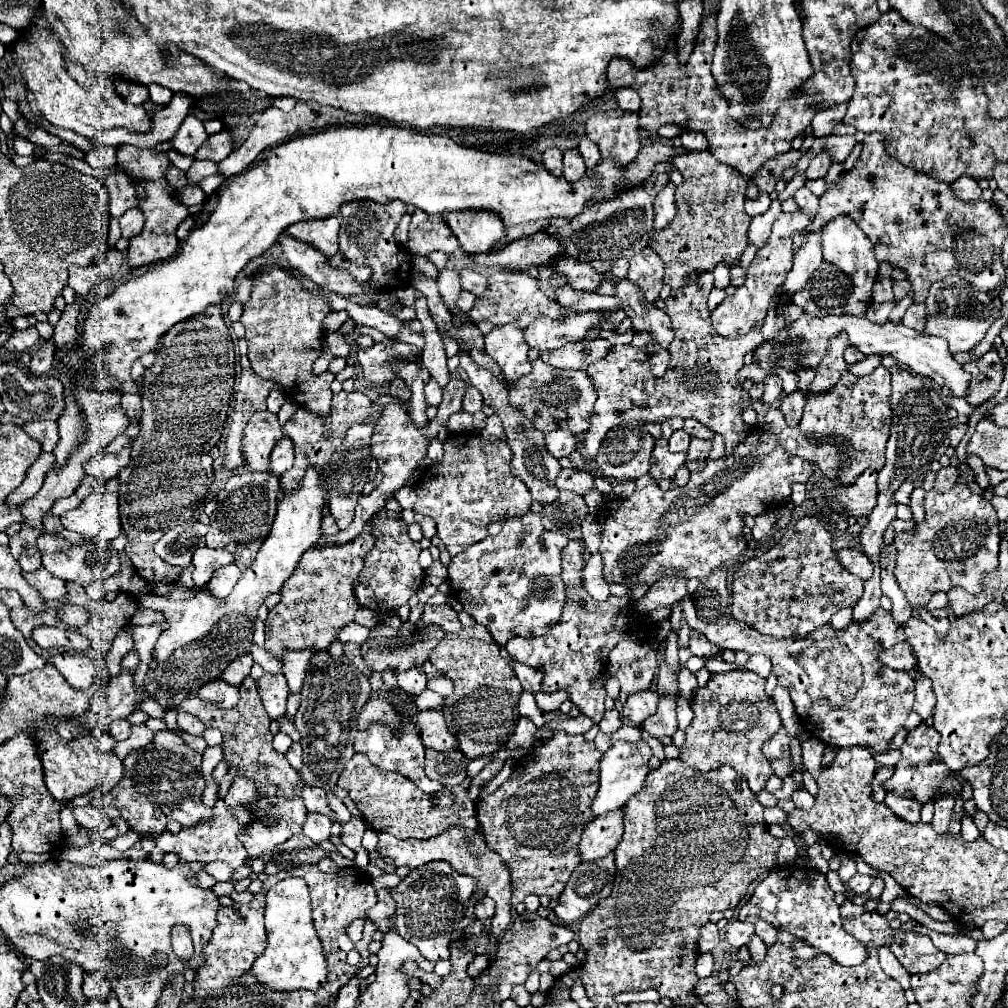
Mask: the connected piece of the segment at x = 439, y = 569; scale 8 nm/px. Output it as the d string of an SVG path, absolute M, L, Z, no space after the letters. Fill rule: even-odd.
M439 560L434 561L431 566L425 571L423 576L424 584L430 583L435 586L446 582L448 580L447 567L443 565ZM426 577L426 581L425 581Z

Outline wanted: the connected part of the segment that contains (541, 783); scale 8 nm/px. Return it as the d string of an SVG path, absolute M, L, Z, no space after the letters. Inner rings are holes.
M557 731L553 739L543 741L543 747L531 749L525 757L521 757L515 763L511 777L497 791L479 797L477 819L481 823L487 845L497 851L511 869L513 907L523 903L527 895L549 895L551 899L555 899L557 895L561 895L571 873L581 863L581 833L585 825L595 819L595 815L591 813L591 803L599 789L599 759L601 751L597 751L591 741L585 741L583 735L569 735L565 731Z

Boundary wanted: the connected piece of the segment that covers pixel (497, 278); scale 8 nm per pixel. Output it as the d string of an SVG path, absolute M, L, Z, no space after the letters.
M497 271L489 277L489 289L483 297L479 297L473 305L473 311L469 311L469 319L473 323L479 321L491 321L493 325L515 325L517 329L529 327L539 315L545 315L549 319L565 319L567 315L575 315L573 309L563 309L555 299L549 299L541 289L535 277L525 273L505 273Z

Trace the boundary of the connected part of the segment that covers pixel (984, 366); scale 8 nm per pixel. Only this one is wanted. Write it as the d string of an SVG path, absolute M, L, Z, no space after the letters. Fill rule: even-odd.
M989 351L987 355L983 355L983 359L977 359L975 363L967 363L965 371L971 373L971 387L969 387L969 395L967 401L971 405L981 405L987 399L995 397L995 393L999 391L999 385L1003 381L1003 363L997 355L997 351Z

